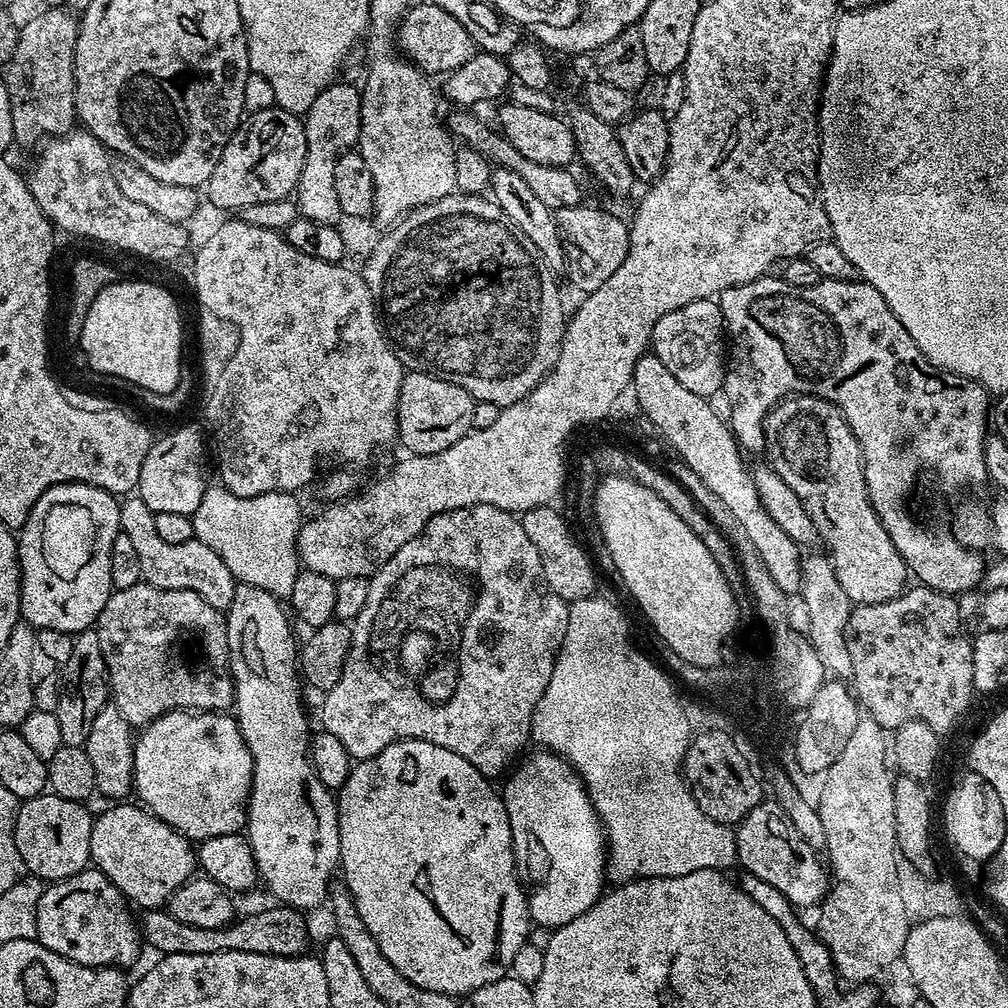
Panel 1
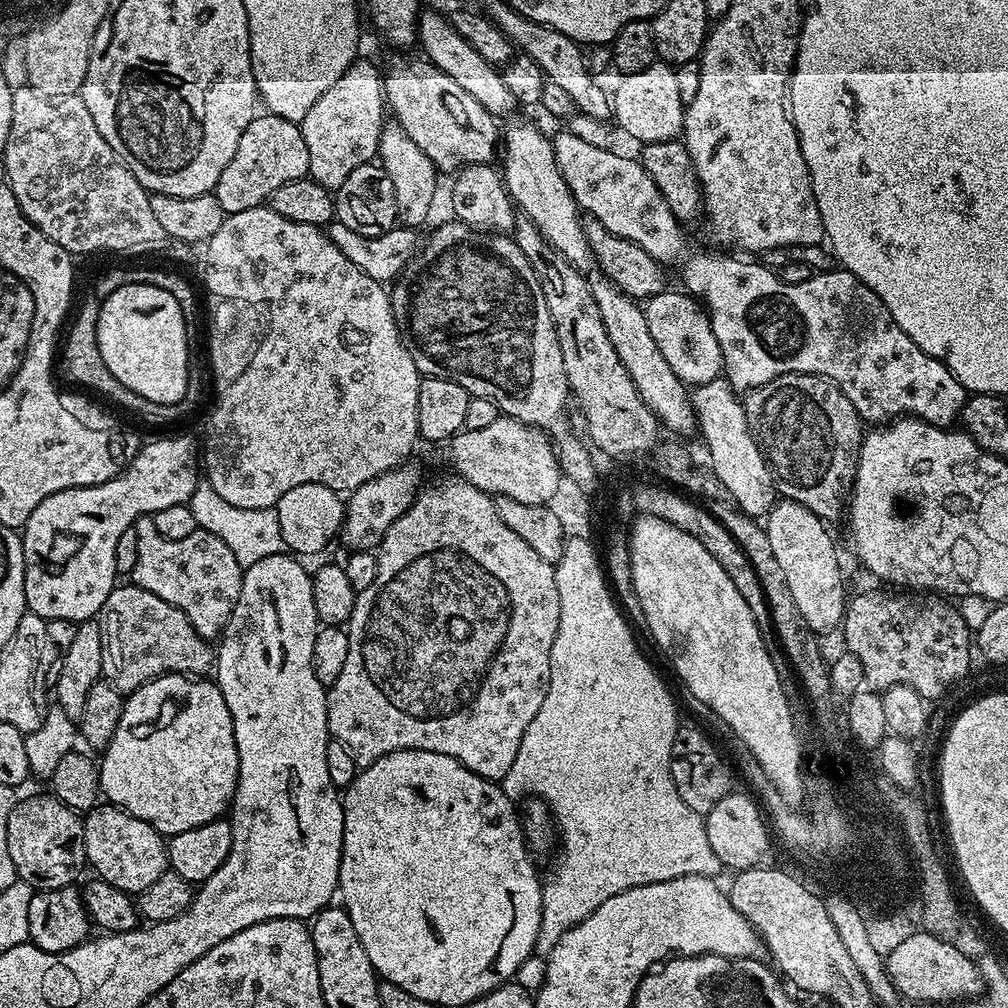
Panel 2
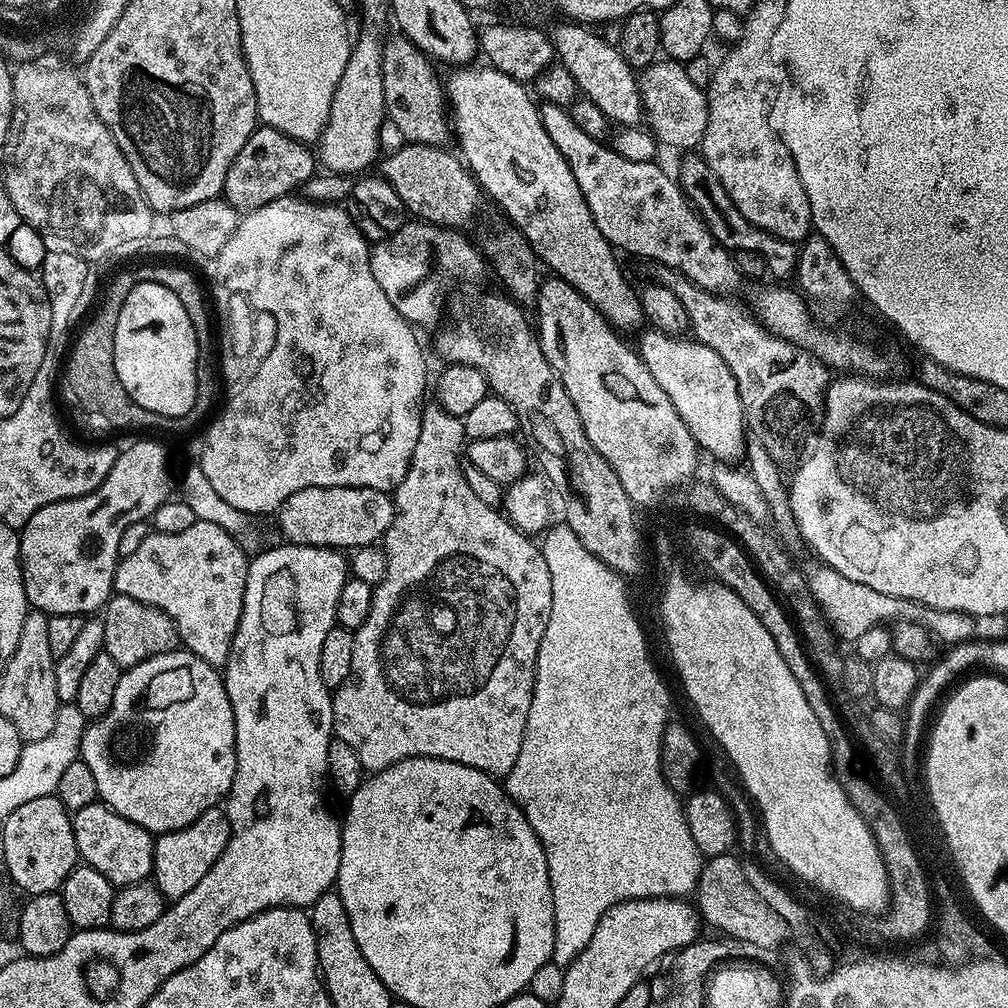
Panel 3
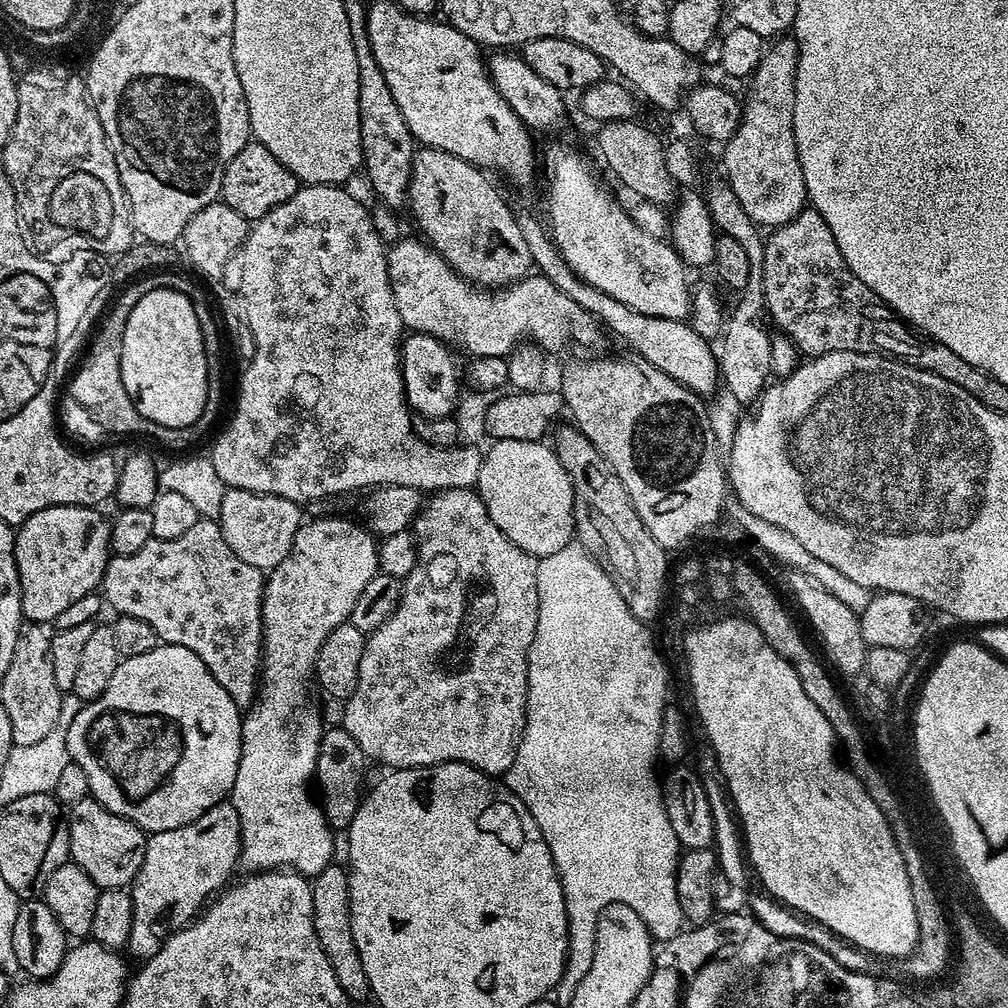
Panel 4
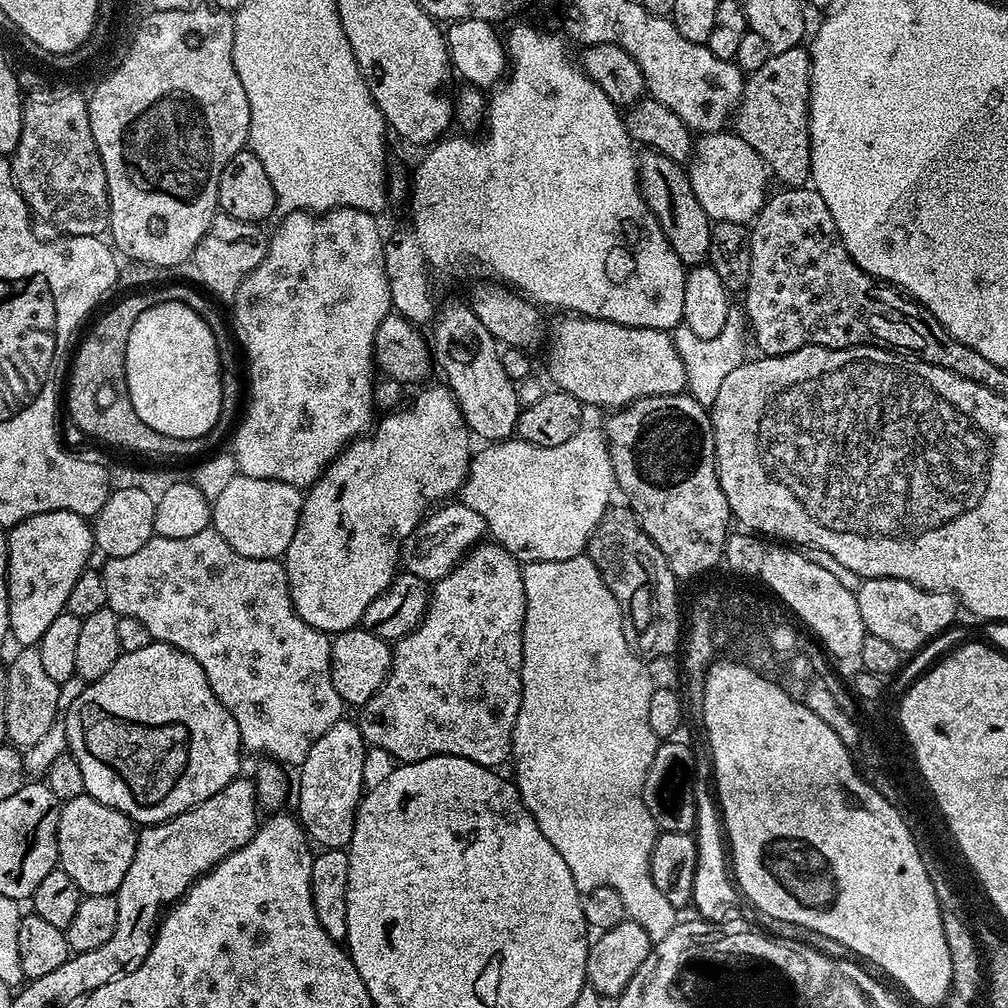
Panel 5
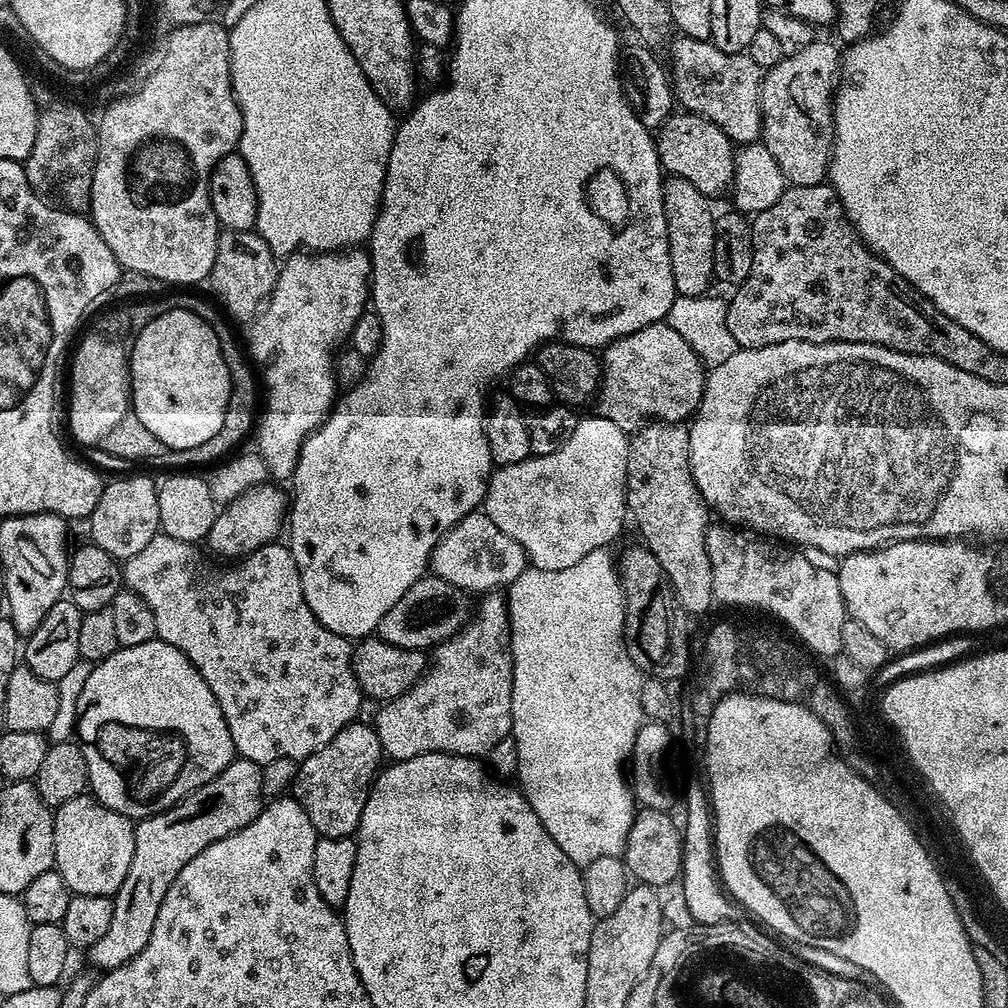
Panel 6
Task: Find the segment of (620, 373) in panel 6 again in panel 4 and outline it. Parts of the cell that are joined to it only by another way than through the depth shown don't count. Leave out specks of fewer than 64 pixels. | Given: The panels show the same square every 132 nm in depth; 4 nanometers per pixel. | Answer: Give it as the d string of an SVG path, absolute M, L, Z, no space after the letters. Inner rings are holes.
M400 238L387 249L387 253L394 306L402 318L405 329L408 332L421 332L433 336L453 349L465 348L470 354L469 357L507 357L525 337L545 353L551 354L562 351L570 340L580 344L592 344L599 340L600 332L602 333L597 319L582 306L578 306L573 298L568 298L558 290L558 286L554 286L554 282L550 282L545 276L529 274L523 280L517 280L515 284L492 291L483 286L473 286L464 277L459 276L439 252L423 239Z

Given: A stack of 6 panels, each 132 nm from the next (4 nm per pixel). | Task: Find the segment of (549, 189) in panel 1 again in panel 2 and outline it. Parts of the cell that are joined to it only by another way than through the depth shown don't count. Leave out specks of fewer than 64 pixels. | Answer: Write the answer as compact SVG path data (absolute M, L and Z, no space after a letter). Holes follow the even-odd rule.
M419 59L404 60L401 64L394 65L383 77L384 98L391 115L392 112L396 115L393 116L395 123L408 135L410 142L414 142L414 146L418 146L418 150L422 150L422 154L426 154L426 158L434 162L434 166L441 173L452 174L469 164L491 165L495 156L497 159L498 145L502 140L502 128L496 125L499 124L497 117L491 116L482 106L482 102L478 102L478 98L466 94L466 90L462 90L462 86L458 86L454 78L450 78L445 72L439 72L431 60Z

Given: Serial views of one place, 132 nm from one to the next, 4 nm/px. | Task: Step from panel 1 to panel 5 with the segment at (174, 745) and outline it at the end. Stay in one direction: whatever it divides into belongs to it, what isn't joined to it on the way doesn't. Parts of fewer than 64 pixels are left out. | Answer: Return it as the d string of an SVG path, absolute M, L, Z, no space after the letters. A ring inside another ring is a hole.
M159 642L142 646L142 650L121 652L118 662L114 662L114 666L110 666L102 678L85 686L80 697L66 709L63 717L68 739L67 751L82 769L85 793L126 814L137 826L161 824L168 820L168 718L194 724L198 742L196 746L200 752L198 762L204 760L204 776L196 776L192 782L186 782L186 776L182 776L176 790L176 794L180 792L180 796L176 796L176 810L180 808L186 811L206 802L206 798L214 798L214 794L221 792L229 782L241 775L242 753L238 722L234 722L230 710L218 702L214 690L210 690L210 682L206 682L202 666L198 666L190 654Z

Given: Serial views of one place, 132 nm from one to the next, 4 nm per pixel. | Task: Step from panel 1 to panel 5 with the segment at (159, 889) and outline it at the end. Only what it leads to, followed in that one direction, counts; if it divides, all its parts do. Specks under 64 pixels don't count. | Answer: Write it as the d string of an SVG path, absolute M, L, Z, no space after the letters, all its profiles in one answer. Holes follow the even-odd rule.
M90 795L70 798L60 806L56 845L58 867L66 870L84 896L110 896L122 886L136 853L137 825L132 819Z

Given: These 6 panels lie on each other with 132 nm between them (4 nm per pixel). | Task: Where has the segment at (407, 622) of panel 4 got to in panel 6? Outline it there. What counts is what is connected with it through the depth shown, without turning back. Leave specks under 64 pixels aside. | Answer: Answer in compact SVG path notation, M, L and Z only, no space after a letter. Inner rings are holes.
M499 591L481 595L479 600L480 605L478 605L477 608L475 605L474 615L469 619L468 623L465 624L456 635L435 645L434 651L430 656L428 670L421 676L420 681L414 686L410 686L410 690L406 690L406 694L387 701L387 703L381 707L384 709L377 714L376 720L374 719L374 727L380 739L380 746L385 757L392 756L388 758L397 761L414 758L418 754L448 752L452 756L484 758L492 753L494 746L498 746L498 742L509 739L512 730L512 711L510 710L510 702L512 701L512 622L511 618L508 617L508 601Z

